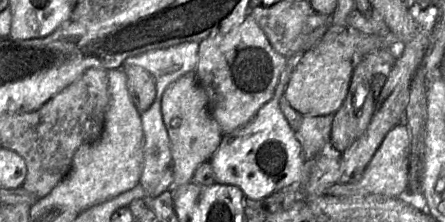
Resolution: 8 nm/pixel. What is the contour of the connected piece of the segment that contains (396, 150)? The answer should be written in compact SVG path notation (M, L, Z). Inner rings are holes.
M404 123L394 126L386 134L359 181L344 184L334 183L325 190L324 195L349 196L373 193L398 197L408 189L411 140L411 134Z

